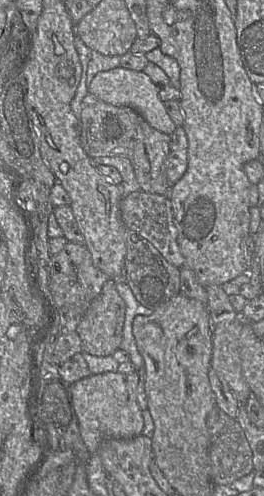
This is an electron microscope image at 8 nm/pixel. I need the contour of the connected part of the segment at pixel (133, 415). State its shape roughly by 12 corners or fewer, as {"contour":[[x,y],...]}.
{"contour":[[91,374],[71,384],[91,454],[144,429],[139,374]]}

